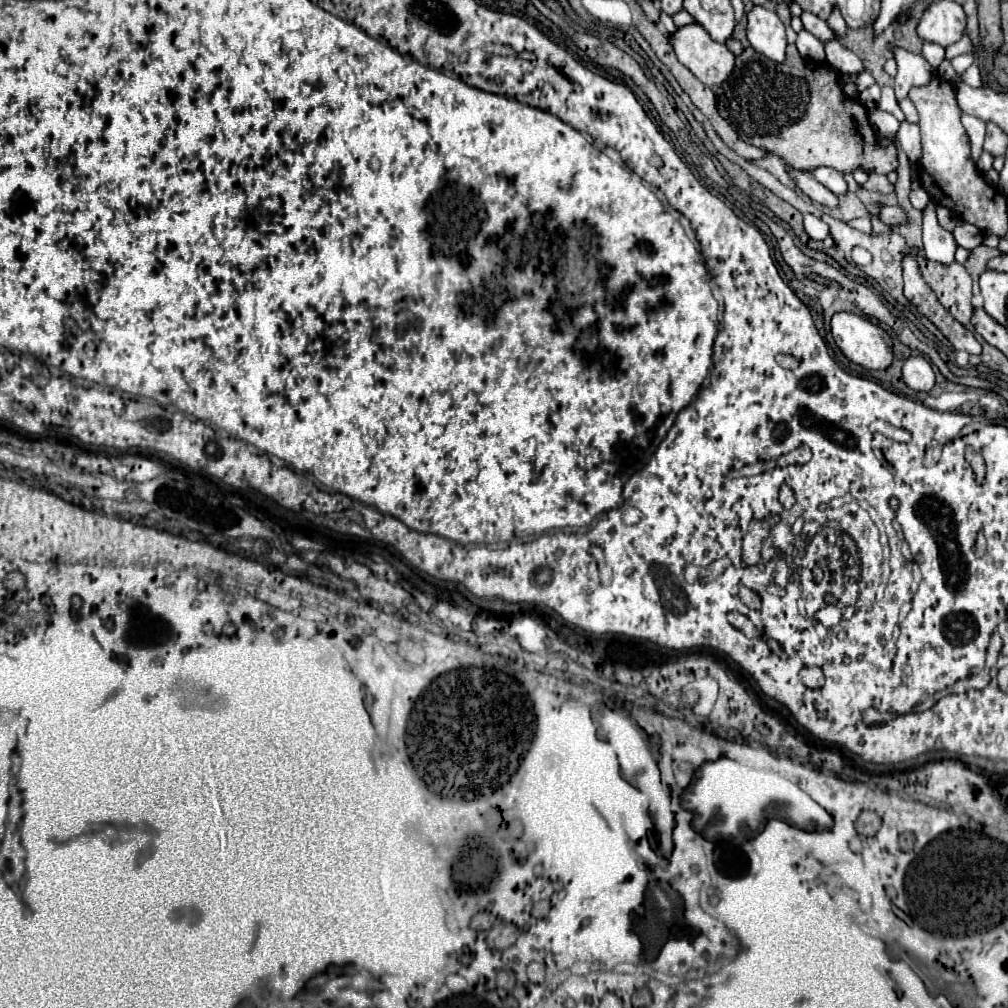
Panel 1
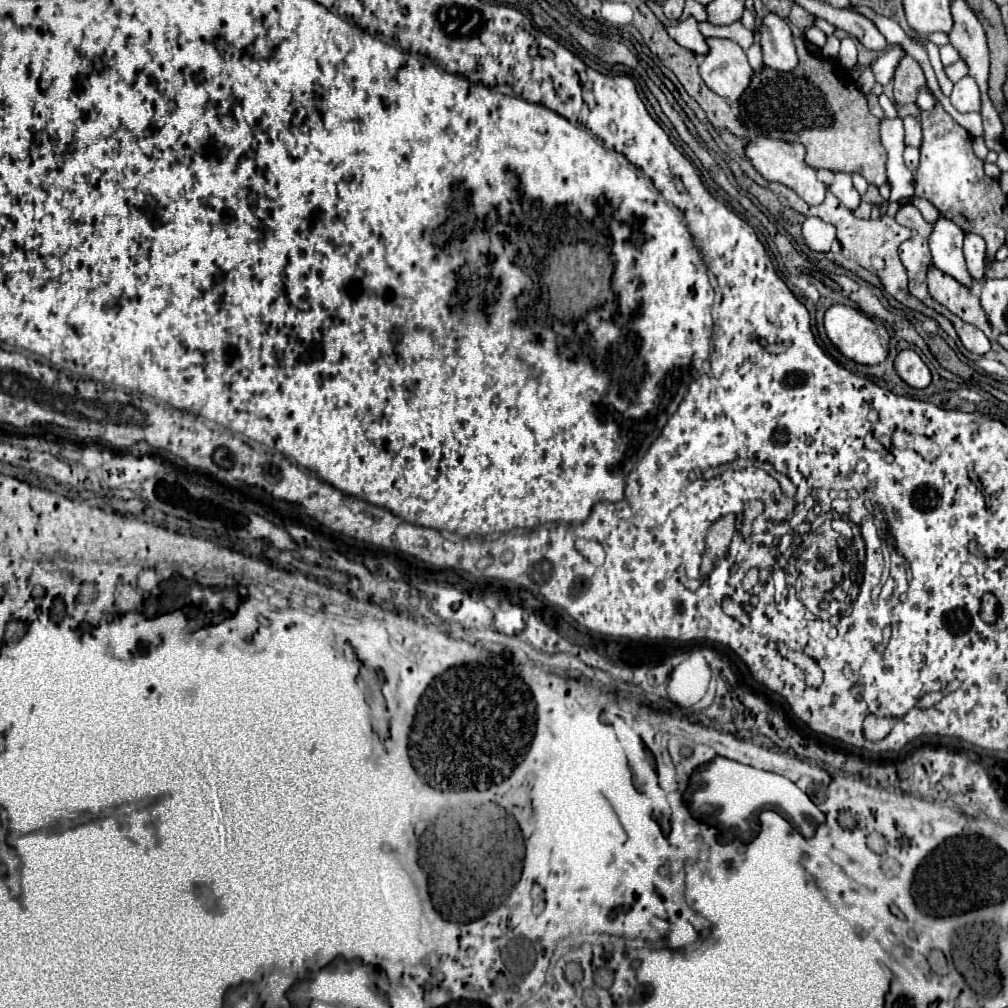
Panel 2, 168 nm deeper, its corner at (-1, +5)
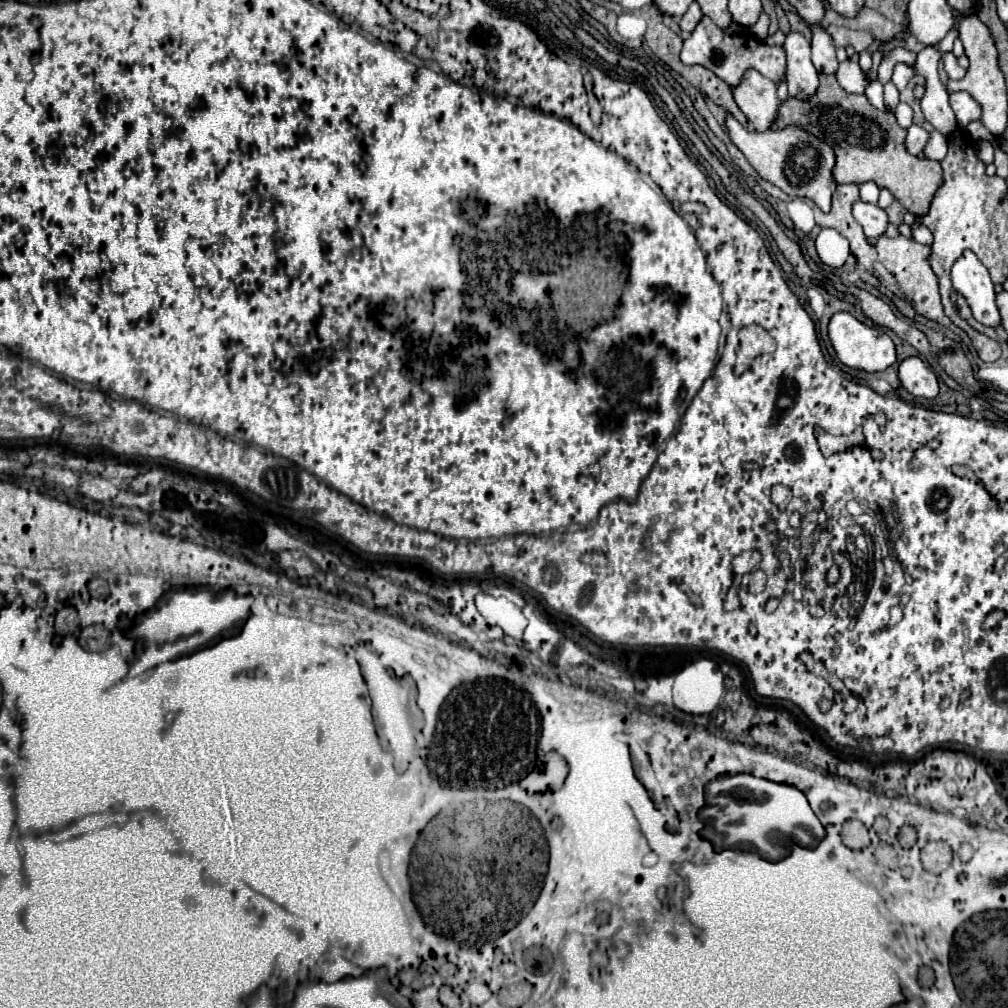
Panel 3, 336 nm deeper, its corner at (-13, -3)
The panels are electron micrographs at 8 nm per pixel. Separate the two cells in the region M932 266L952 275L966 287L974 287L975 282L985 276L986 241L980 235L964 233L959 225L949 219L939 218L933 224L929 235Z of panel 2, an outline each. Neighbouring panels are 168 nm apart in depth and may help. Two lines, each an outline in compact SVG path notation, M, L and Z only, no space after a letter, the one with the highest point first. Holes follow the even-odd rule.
M939 218L933 224L929 235L932 266L952 275L966 287L974 287L975 281L968 272L964 254L963 240L965 237L959 225L949 219Z
M965 233L963 254L968 272L978 282L985 276L986 241L980 235Z

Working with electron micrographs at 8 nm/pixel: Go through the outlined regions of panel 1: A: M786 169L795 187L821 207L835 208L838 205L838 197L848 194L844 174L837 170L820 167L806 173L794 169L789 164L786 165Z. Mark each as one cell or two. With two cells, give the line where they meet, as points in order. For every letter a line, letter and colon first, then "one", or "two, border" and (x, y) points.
A: two, border (810, 172), (823, 184), (837, 197)

